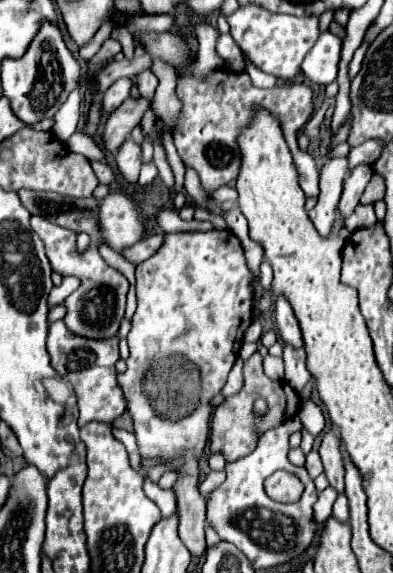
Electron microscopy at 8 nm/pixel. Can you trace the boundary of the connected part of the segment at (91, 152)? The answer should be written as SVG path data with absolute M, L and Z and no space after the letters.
M81 131L73 133L71 139L65 141L65 145L69 147L69 151L81 153L81 155L85 155L89 161L101 161L101 163L107 163L105 151L101 151L101 147L99 147L91 137L87 137L87 135L81 133Z

